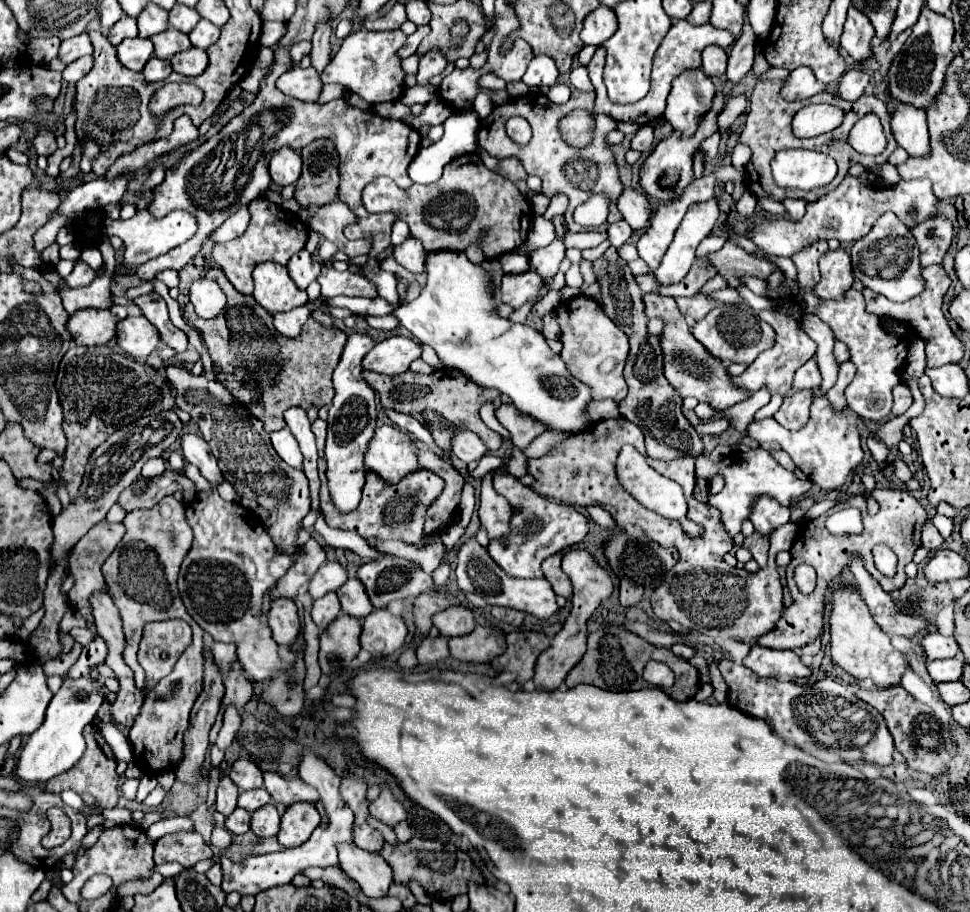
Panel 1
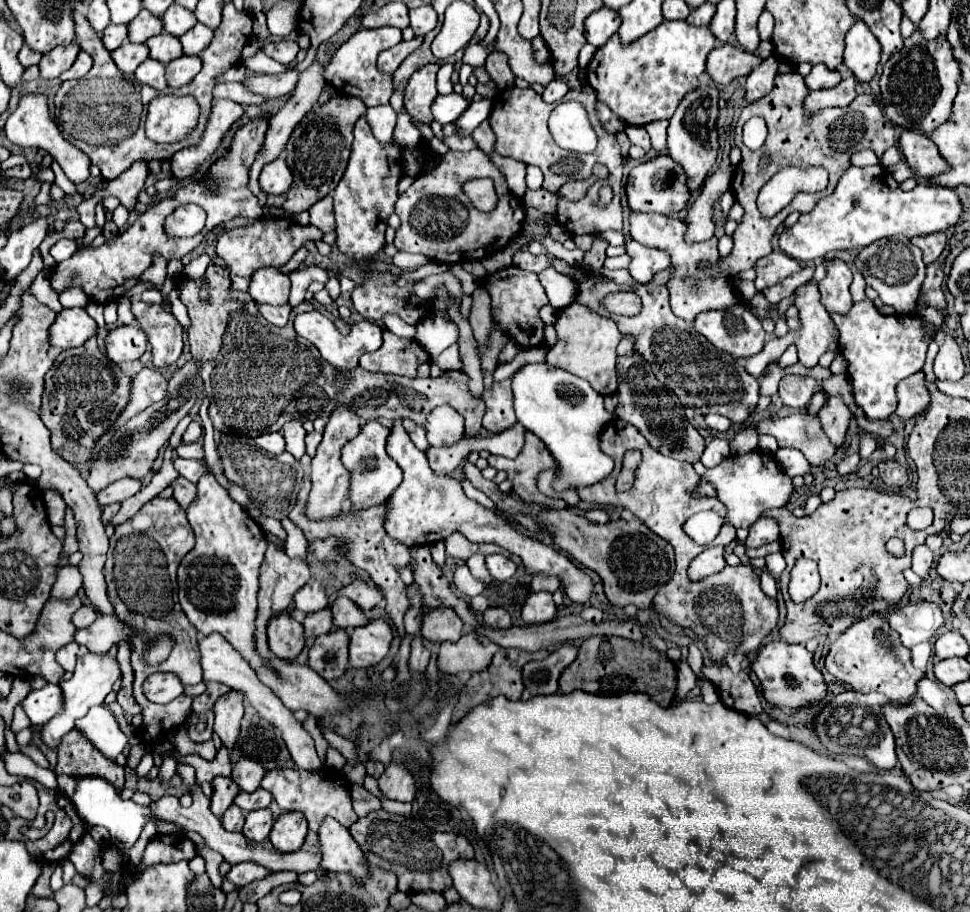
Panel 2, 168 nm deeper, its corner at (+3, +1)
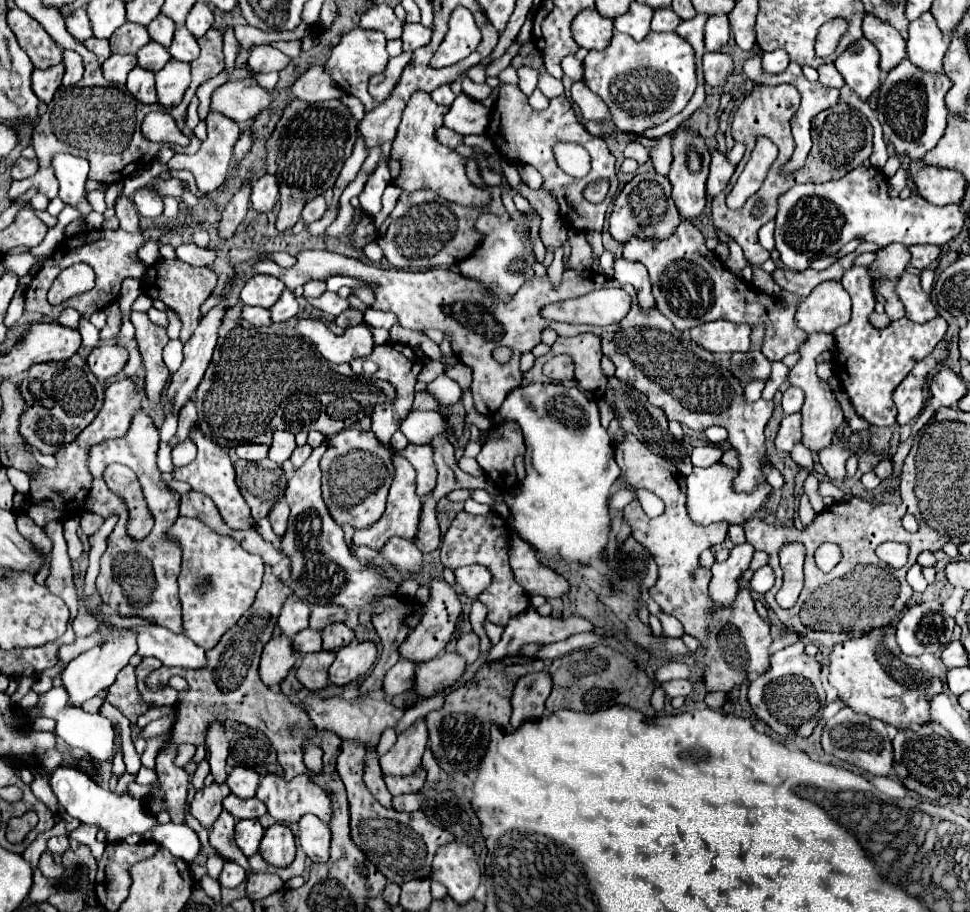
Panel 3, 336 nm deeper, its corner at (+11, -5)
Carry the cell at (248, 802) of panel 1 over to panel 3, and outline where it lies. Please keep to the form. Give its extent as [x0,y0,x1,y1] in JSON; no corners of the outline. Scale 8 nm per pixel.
[223,795,267,819]

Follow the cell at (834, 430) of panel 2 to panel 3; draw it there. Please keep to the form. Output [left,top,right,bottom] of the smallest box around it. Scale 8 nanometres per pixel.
[819,441,855,481]

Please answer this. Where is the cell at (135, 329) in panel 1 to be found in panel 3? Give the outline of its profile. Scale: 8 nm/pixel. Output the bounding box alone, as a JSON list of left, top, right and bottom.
[87,343,127,381]

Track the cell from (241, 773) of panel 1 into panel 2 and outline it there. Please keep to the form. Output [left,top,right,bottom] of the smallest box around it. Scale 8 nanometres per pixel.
[231,757,265,793]

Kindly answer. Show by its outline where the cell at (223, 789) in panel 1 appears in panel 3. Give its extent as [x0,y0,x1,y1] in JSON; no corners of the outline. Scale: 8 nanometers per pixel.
[187,783,229,829]

